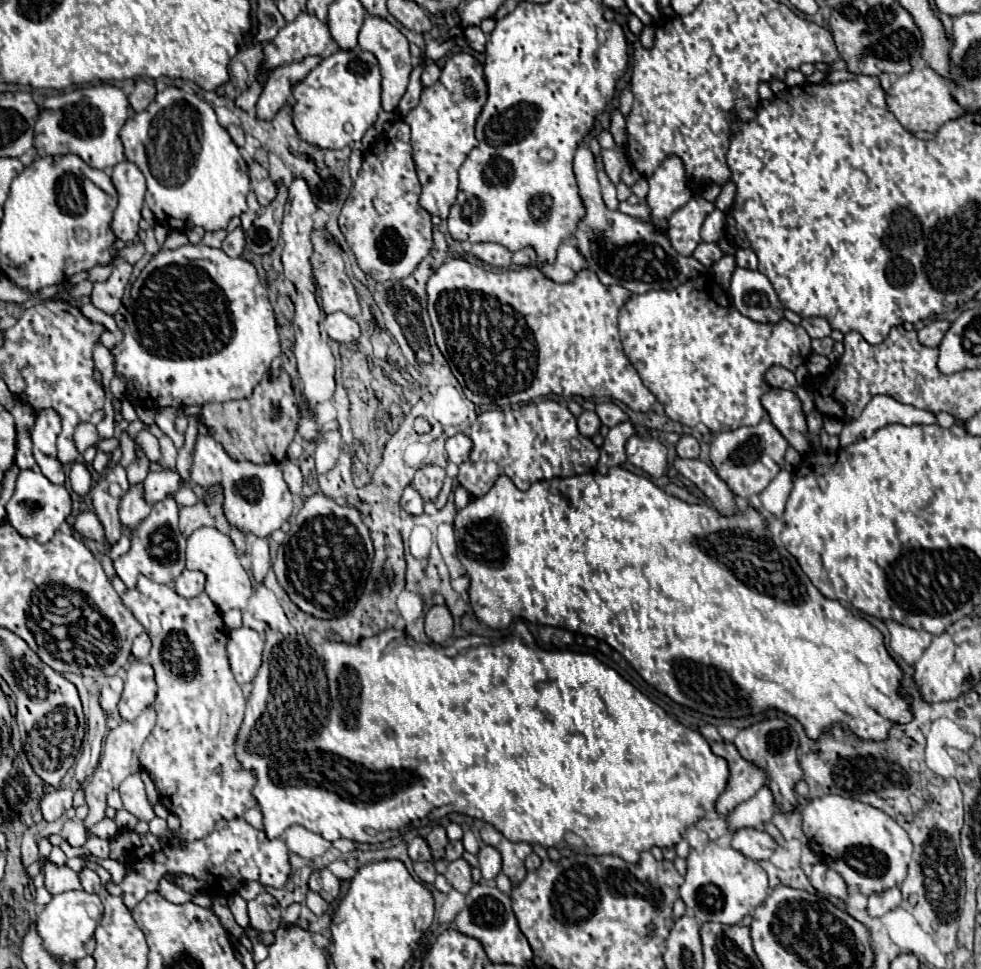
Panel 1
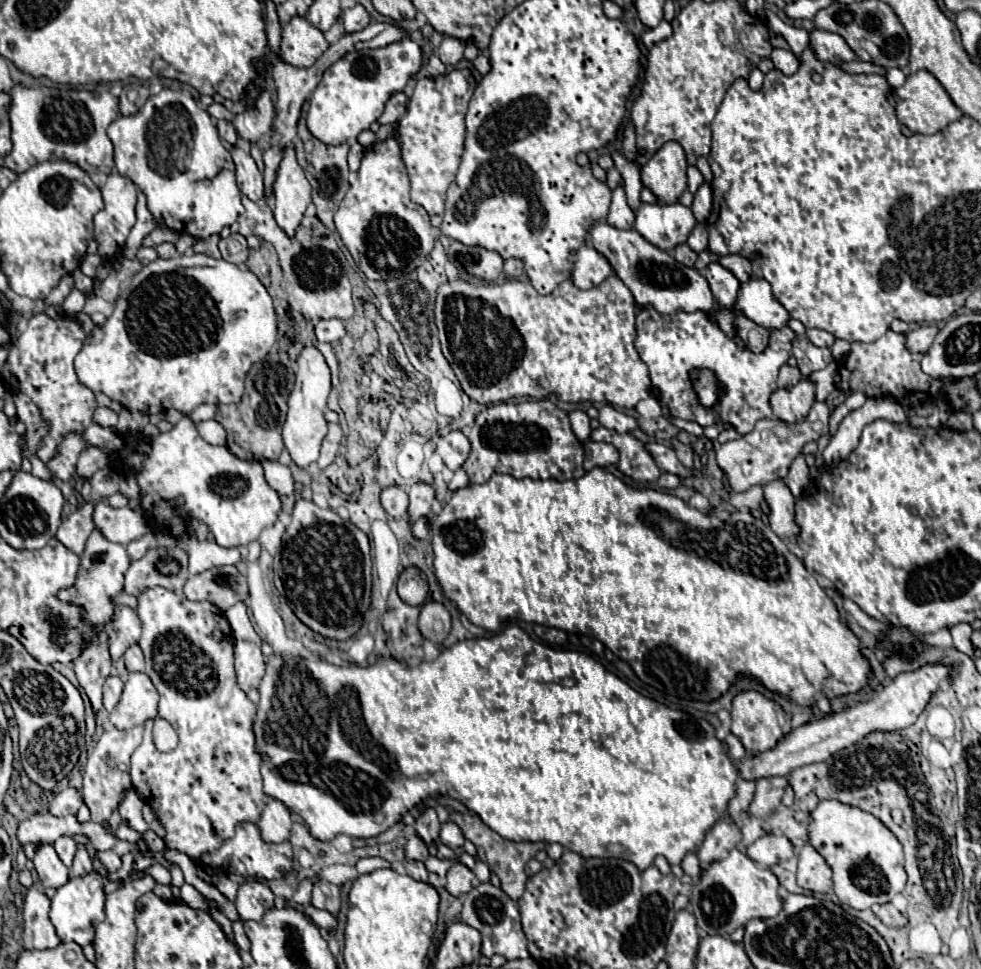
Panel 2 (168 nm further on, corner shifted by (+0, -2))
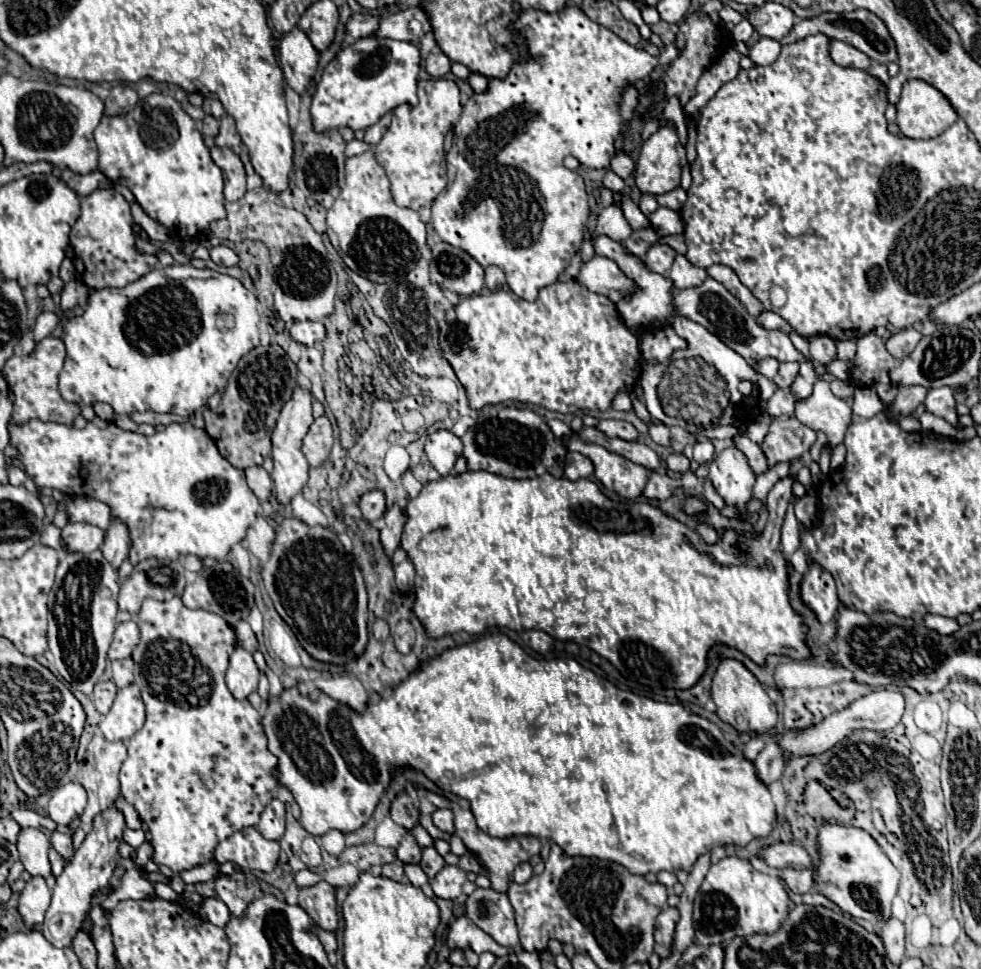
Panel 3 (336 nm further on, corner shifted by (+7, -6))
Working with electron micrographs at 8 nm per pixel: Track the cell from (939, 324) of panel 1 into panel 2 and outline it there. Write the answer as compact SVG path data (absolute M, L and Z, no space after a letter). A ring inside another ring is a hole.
M928 325L928 327L918 327L918 329L912 329L910 333L906 333L906 347L914 353L926 353L930 343L934 341L938 333L938 327L936 325Z

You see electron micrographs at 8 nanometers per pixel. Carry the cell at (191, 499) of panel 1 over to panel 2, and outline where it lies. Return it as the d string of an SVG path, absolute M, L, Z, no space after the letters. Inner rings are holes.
M98 407L93 414L93 420L102 427L110 428L116 426L118 422L118 414L114 413L108 407Z

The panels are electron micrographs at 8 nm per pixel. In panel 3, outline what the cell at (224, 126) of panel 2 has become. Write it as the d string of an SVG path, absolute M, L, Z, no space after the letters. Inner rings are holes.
M205 115L203 117L203 129L201 129L201 133L213 139L217 135L217 131L219 131L219 119L215 119L213 115Z

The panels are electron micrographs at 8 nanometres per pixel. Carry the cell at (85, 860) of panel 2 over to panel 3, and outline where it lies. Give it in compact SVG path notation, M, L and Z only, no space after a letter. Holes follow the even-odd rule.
M53 831L51 833L51 845L57 853L61 853L65 857L65 861L71 859L73 855L73 841L71 841L71 835L67 833L61 833L61 831Z

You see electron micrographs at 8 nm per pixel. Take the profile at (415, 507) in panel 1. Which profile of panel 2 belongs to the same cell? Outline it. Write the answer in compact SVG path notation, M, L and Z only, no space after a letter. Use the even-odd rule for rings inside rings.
M402 487L384 489L380 499L382 499L382 507L386 509L386 513L390 517L406 517L408 499L406 499L406 491Z

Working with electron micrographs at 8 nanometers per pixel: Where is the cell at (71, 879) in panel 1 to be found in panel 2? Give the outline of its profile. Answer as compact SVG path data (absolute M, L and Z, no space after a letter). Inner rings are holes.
M42 845L32 861L38 871L40 883L46 889L58 889L58 887L62 887L62 883L66 883L66 879L70 879L68 867L58 859L52 845Z

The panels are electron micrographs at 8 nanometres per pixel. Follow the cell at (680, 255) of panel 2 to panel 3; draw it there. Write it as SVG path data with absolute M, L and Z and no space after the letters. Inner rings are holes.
M655 245L655 247L651 247L651 251L647 251L643 261L649 271L665 275L675 261L675 251L669 245Z

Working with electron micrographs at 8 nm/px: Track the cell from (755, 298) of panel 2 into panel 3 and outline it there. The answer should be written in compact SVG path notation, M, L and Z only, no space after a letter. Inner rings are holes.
M763 311L757 321L759 321L759 325L765 327L765 329L779 329L779 331L783 331L783 333L793 333L793 327L791 327L785 319L781 319L779 315L775 315L775 313Z

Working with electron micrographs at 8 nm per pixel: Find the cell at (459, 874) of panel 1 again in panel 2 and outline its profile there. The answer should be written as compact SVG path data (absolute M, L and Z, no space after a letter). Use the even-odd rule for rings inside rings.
M454 863L448 871L448 883L446 883L446 889L448 893L452 895L462 895L462 893L468 893L472 889L472 879L474 879L474 873L462 865L462 863Z

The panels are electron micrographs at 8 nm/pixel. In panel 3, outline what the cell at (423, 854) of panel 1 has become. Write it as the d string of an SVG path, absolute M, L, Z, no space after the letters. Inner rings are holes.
M407 833L401 839L401 843L397 845L397 859L401 863L419 863L419 859L421 859L421 847L413 839L413 835Z

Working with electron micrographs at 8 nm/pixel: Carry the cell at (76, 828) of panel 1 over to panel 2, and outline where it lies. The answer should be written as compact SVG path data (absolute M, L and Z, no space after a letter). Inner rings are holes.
M62 837L54 843L54 849L58 853L58 857L62 859L62 863L66 867L72 867L72 859L74 859L74 847L78 847L78 843L72 837Z

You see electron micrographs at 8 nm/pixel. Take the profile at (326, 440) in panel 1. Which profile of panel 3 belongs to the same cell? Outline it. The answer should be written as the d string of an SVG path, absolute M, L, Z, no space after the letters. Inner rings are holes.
M321 415L311 423L307 435L303 437L301 451L303 451L305 459L309 461L309 465L317 467L329 457L331 445L333 445L331 423L329 423L329 419L325 415Z

